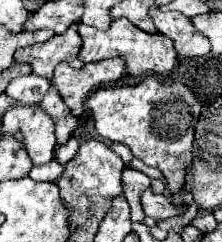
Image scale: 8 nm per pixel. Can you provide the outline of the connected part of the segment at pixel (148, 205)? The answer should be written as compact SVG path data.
M146 189L142 195L144 213L152 219L170 219L187 210L186 205L174 205L166 195L154 195L152 189Z

